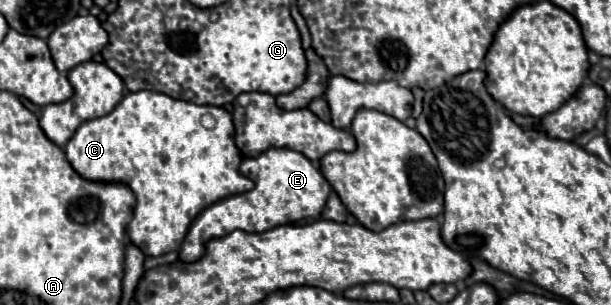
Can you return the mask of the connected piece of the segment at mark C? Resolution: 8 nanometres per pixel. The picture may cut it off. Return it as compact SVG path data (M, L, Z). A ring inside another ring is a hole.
M157 91L127 93L109 113L85 121L65 147L73 169L91 181L125 181L135 197L135 219L129 239L147 255L179 249L193 219L209 205L253 189L253 181L239 173L241 153L235 145L231 113L223 107L195 105ZM201 115L213 115L215 127L205 129Z

